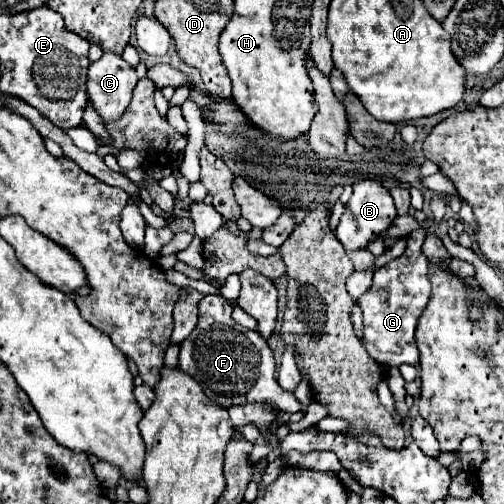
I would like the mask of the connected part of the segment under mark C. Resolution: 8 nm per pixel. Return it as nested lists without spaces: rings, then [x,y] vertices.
[[[103,52],[103,56],[89,66],[87,96],[103,122],[113,122],[123,114],[131,102],[137,80],[135,68],[113,52]]]

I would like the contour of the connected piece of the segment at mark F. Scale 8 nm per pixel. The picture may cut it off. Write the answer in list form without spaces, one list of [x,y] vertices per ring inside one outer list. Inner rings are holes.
[[[203,296],[199,302],[199,324],[179,346],[179,368],[195,378],[207,398],[223,408],[247,402],[271,402],[285,412],[301,410],[301,404],[291,392],[279,388],[275,380],[275,358],[265,338],[239,326],[233,318],[233,304],[221,296]]]

